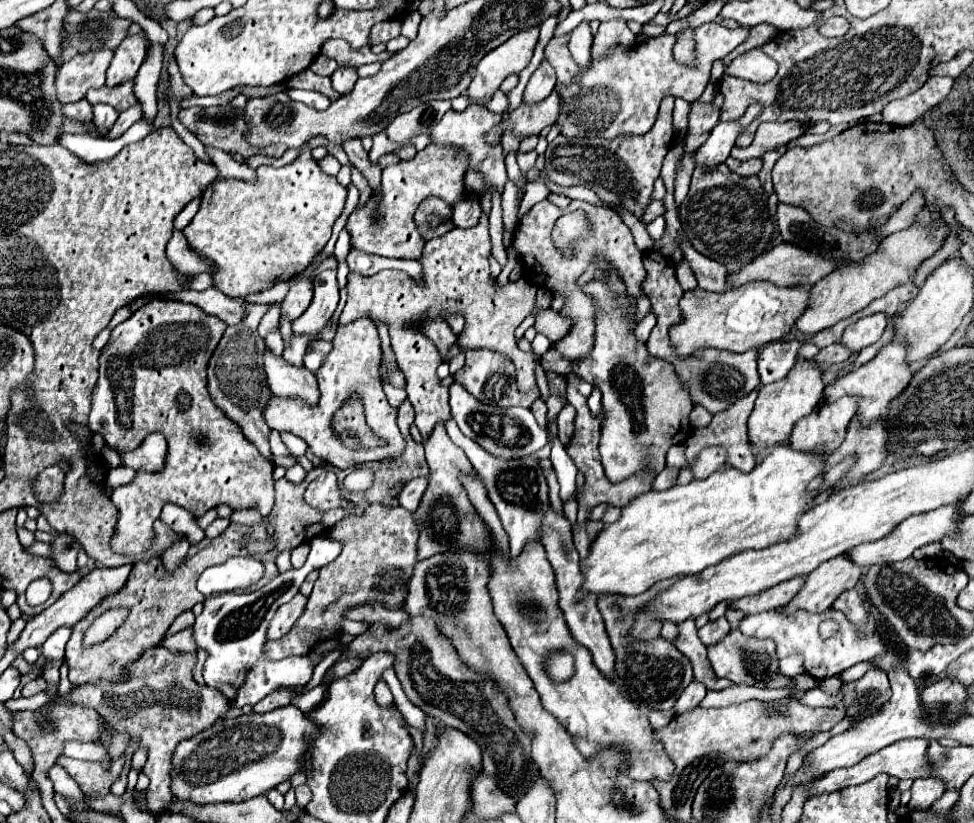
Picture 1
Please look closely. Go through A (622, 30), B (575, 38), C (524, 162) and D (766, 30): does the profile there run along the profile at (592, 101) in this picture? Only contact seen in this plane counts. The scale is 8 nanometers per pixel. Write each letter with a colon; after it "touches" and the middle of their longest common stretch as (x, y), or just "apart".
A: touches (610, 51)
B: touches (574, 59)
C: apart
D: touches (740, 43)

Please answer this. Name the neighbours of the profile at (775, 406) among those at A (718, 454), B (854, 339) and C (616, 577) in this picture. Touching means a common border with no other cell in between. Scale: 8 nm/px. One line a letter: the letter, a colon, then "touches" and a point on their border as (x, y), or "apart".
A: apart
B: apart
C: touches (780, 442)

